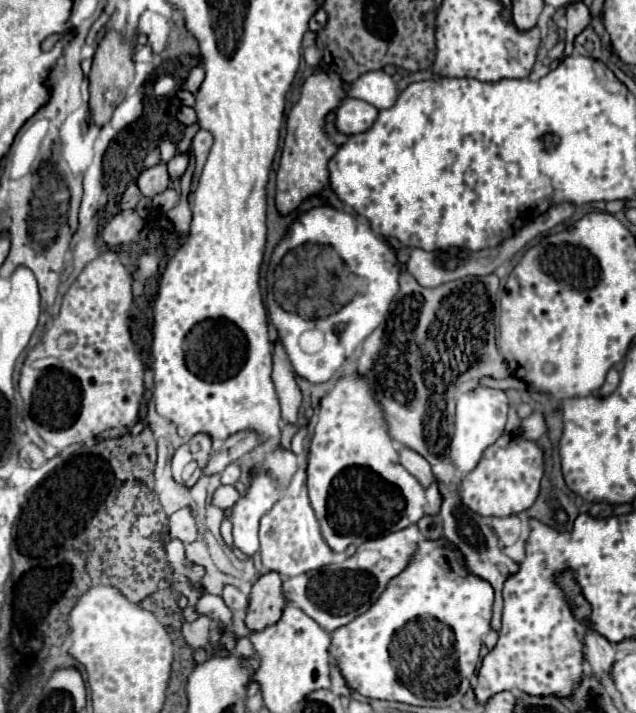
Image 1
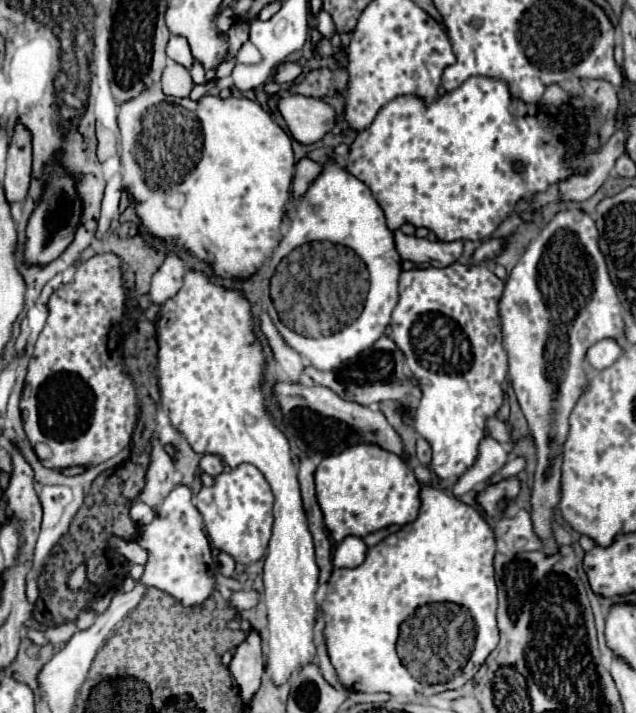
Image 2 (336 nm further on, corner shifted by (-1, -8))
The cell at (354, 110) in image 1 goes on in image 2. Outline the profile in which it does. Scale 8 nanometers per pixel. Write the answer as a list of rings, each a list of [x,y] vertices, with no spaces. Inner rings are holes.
[[[286,94],[278,100],[278,112],[286,120],[290,134],[302,144],[320,140],[334,126],[334,110],[318,98]]]

